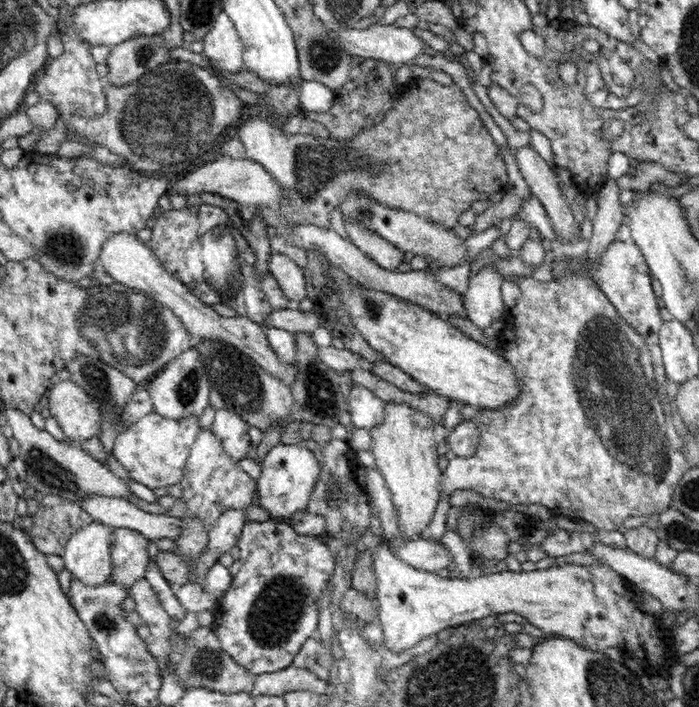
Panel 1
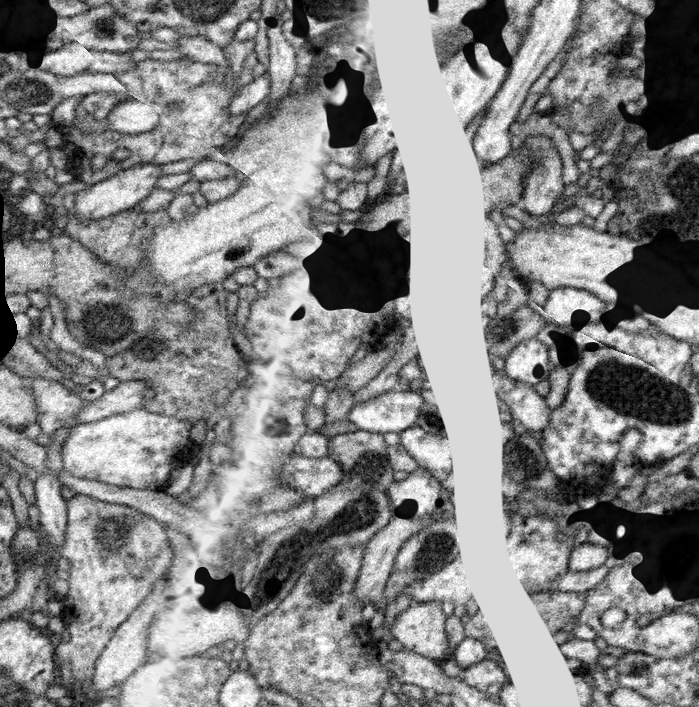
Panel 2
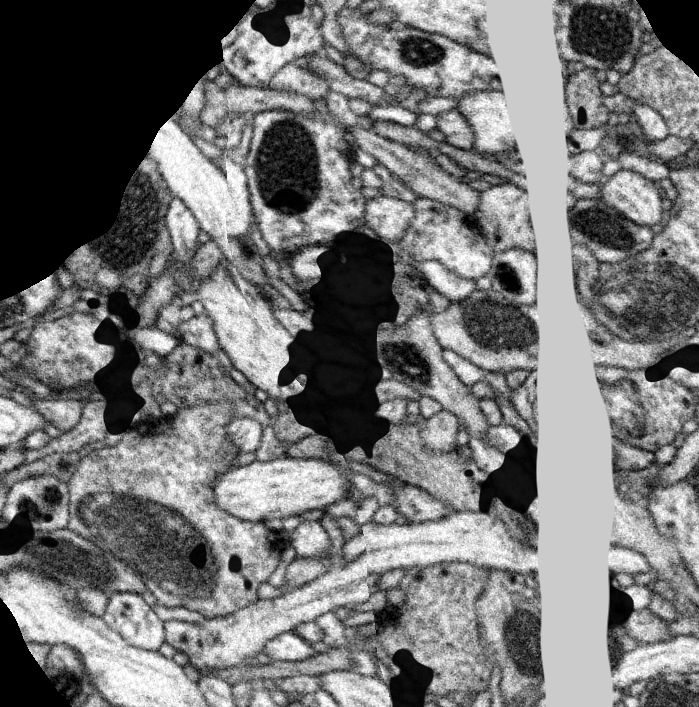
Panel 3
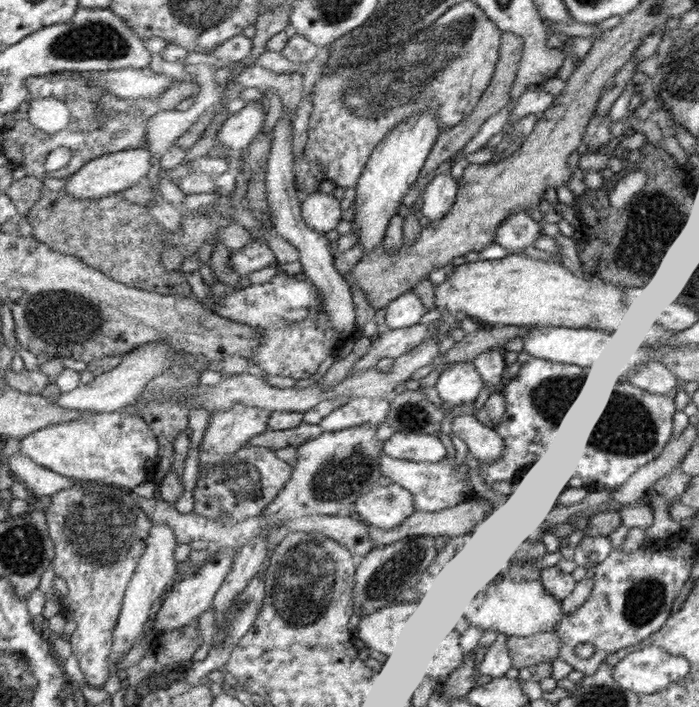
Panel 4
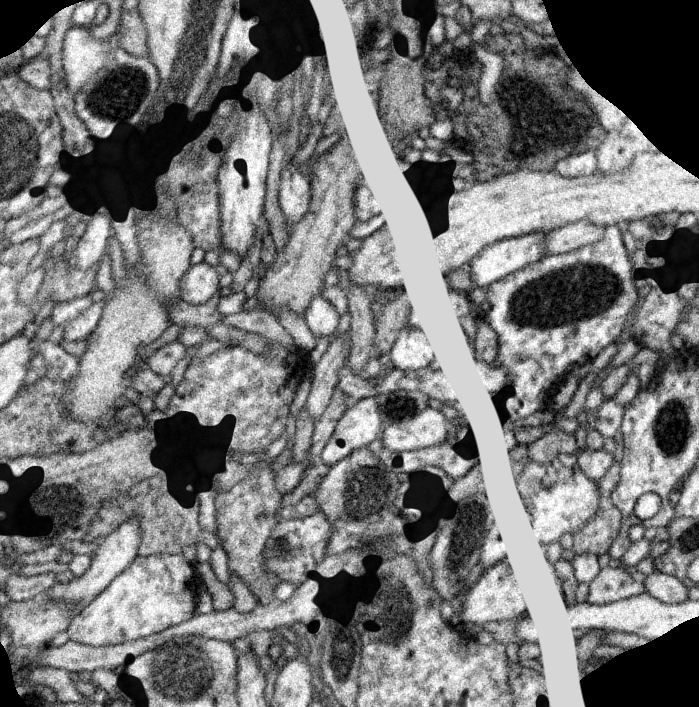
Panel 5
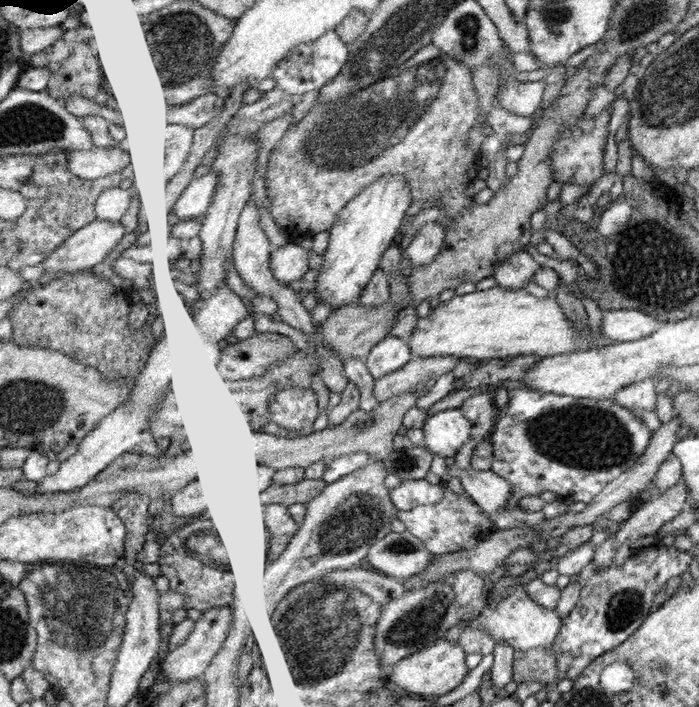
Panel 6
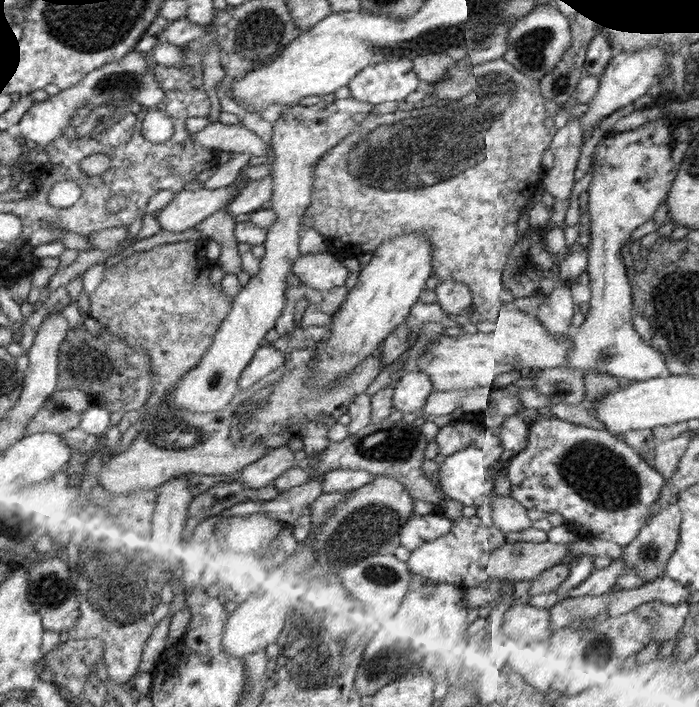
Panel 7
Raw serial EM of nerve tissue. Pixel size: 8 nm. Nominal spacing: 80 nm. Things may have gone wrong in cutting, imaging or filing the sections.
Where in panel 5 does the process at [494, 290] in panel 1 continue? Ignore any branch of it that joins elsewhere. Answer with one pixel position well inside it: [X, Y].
[200, 284]

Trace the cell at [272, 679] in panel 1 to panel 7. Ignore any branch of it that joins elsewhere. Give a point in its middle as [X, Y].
[669, 452]

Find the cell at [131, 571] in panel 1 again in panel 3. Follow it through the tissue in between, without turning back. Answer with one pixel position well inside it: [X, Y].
[454, 126]

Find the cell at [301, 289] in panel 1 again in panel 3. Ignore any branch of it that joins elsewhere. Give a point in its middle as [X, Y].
[509, 440]

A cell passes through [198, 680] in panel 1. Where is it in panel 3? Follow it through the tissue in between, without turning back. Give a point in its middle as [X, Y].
[292, 76]

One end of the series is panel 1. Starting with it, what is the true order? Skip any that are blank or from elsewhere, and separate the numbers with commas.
1, 7, 3, 6, 4, 5, 2

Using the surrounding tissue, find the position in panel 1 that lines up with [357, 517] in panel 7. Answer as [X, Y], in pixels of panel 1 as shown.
[243, 367]

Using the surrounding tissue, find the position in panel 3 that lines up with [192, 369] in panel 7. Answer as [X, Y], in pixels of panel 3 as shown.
[471, 560]

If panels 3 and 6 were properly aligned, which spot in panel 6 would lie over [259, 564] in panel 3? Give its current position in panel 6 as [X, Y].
[286, 212]

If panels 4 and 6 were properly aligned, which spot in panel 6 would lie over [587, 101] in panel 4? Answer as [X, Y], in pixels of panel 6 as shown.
[568, 132]

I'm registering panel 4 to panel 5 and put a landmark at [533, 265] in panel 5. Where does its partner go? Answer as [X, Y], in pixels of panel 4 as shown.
[570, 363]

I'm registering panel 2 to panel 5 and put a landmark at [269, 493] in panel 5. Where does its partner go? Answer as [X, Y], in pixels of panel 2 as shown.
[294, 413]

